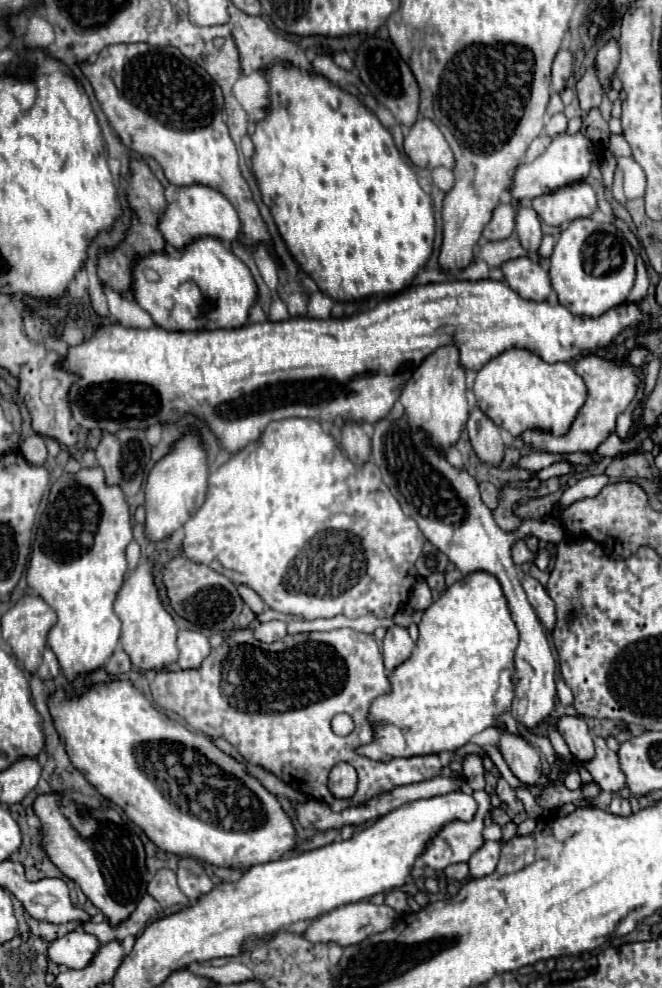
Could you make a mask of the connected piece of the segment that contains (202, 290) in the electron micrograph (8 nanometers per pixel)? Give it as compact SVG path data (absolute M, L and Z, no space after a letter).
M198 239L176 259L170 253L152 253L152 257L144 257L144 261L136 261L134 269L134 287L132 287L136 303L150 313L154 323L168 331L208 331L208 329L238 329L248 321L248 313L258 299L258 287L250 275L250 269L230 253L220 239Z

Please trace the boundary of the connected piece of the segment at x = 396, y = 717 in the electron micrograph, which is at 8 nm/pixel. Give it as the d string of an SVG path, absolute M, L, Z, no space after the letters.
M474 571L434 601L422 615L418 625L420 637L412 657L390 673L392 691L372 703L370 719L376 727L376 739L358 749L370 759L388 761L392 757L432 755L456 751L466 745L472 735L494 725L514 699L514 651L518 647L518 629L512 621L508 601L498 579L486 571Z

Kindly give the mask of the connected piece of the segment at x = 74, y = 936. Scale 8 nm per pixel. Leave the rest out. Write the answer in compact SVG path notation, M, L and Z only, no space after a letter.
M72 931L56 939L48 947L48 959L68 969L84 969L92 961L100 941L86 931Z

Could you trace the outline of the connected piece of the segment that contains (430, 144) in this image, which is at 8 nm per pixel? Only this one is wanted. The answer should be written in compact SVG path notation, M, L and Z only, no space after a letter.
M418 119L404 139L404 151L410 161L424 169L454 167L454 155L442 131L430 119Z

